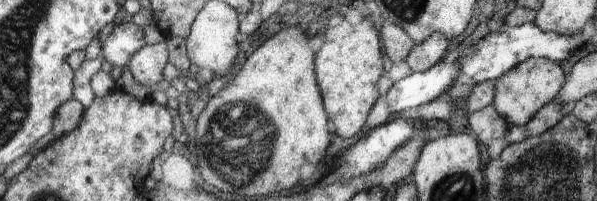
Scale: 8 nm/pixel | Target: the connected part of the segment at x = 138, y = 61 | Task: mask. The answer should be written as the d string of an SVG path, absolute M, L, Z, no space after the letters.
M167 42L155 46L143 46L131 60L129 72L133 74L137 84L145 84L157 94L157 84L163 80L163 68L169 64Z

